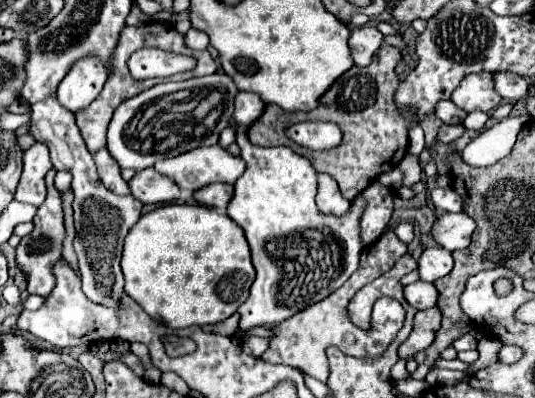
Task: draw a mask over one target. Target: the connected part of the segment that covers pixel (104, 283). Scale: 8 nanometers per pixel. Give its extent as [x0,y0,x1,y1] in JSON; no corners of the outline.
[29,98,143,306]

